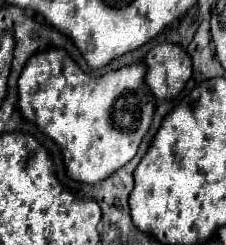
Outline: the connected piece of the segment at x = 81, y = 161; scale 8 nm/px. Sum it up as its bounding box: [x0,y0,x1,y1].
[19,48,155,184]

